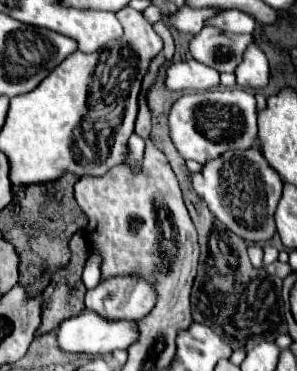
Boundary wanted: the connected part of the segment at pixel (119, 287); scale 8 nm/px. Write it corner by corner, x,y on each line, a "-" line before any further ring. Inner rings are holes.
138,274
112,276
100,280
96,288
86,290
86,308
116,320
140,320
154,308
154,304
154,282
148,282

